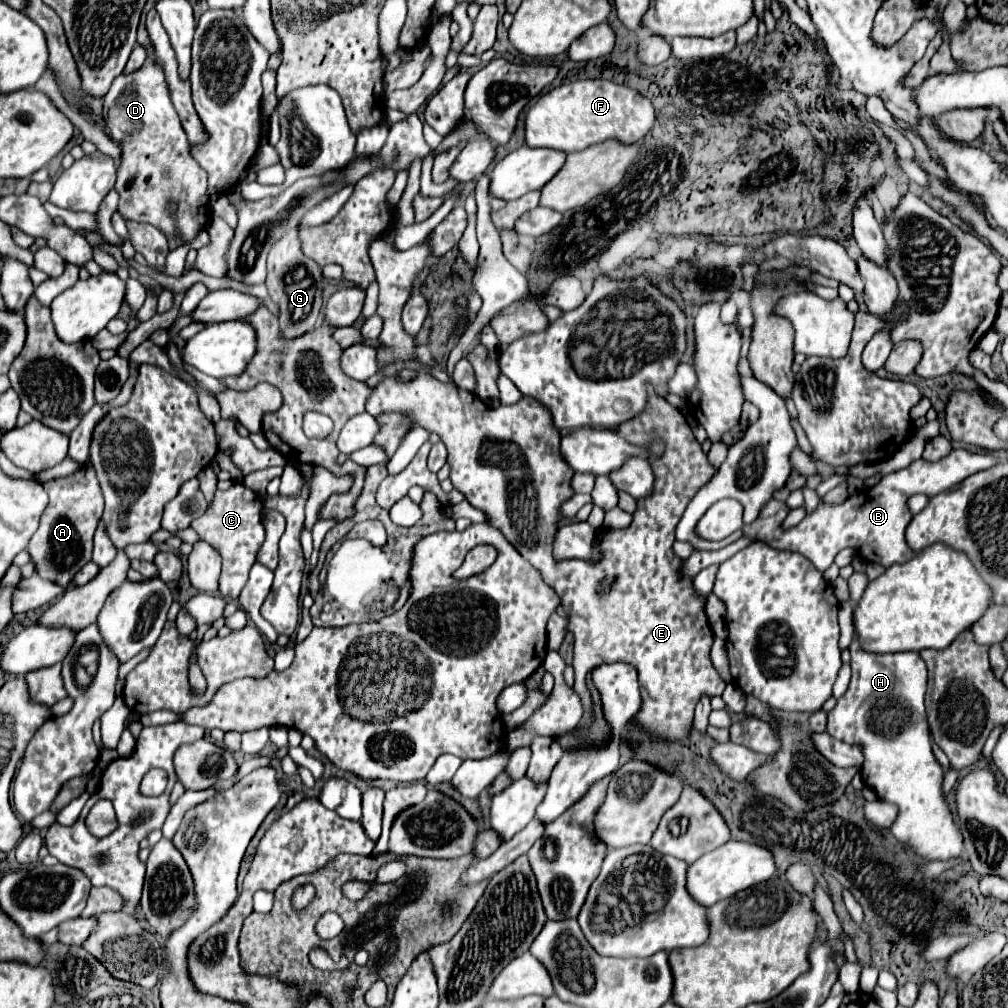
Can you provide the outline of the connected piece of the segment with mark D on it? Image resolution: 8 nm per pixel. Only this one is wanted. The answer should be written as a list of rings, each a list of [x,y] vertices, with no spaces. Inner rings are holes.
[[[149,58],[139,70],[117,76],[103,98],[103,120],[107,124],[111,138],[121,148],[121,162],[117,166],[117,182],[115,182],[115,192],[119,194],[119,214],[125,220],[149,222],[161,228],[161,232],[165,234],[181,232],[185,236],[185,242],[191,242],[195,234],[203,226],[207,226],[211,216],[209,196],[205,196],[207,172],[189,154],[189,140],[181,128],[181,122],[177,120],[177,112],[173,108],[169,86],[165,82],[165,72],[161,64]],[[169,200],[175,200],[179,206],[175,216],[169,216],[169,212],[165,212],[165,204]]]

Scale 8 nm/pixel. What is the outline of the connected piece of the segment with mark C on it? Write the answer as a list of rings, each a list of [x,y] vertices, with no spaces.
[[[243,482],[233,484],[229,490],[217,490],[211,508],[197,520],[193,520],[191,528],[207,540],[223,558],[223,570],[219,580],[219,592],[223,598],[237,600],[243,586],[247,584],[247,576],[251,566],[255,564],[257,552],[265,540],[265,528],[261,522],[261,498],[249,490]]]

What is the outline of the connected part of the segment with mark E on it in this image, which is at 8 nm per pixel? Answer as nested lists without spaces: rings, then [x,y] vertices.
[[[427,370],[415,372],[417,376],[407,382],[397,380],[397,374],[385,376],[385,380],[381,380],[367,398],[365,410],[371,416],[379,416],[391,410],[407,412],[417,426],[423,426],[441,436],[449,450],[447,464],[451,466],[449,480],[453,482],[453,488],[459,490],[473,508],[481,510],[487,518],[487,524],[497,528],[515,546],[515,550],[541,572],[543,580],[559,594],[561,604],[569,614],[569,630],[575,634],[575,680],[585,680],[585,674],[591,668],[601,666],[605,662],[627,660],[629,664],[635,664],[639,672],[643,708],[633,720],[653,734],[671,740],[683,738],[685,732],[693,726],[693,712],[701,694],[709,692],[709,696],[721,696],[721,692],[725,690],[725,684],[709,658],[713,632],[705,616],[705,600],[693,594],[691,580],[679,576],[681,558],[677,558],[671,548],[675,542],[673,532],[683,516],[683,510],[697,494],[701,484],[709,482],[709,476],[717,472],[707,462],[707,454],[703,454],[701,444],[695,440],[687,420],[675,406],[657,396],[657,392],[649,392],[649,406],[639,416],[633,416],[631,420],[623,422],[617,430],[621,432],[621,436],[625,436],[625,440],[635,444],[647,444],[649,436],[661,436],[667,442],[665,454],[661,458],[651,460],[651,468],[655,474],[653,496],[649,496],[649,500],[637,502],[637,512],[633,514],[633,522],[629,528],[605,530],[597,536],[595,542],[605,554],[599,564],[589,564],[581,560],[555,560],[553,540],[561,522],[561,504],[574,495],[570,486],[574,471],[561,456],[561,432],[553,426],[553,416],[549,408],[545,408],[535,398],[527,396],[523,396],[521,402],[513,406],[501,404],[499,408],[489,408],[477,394],[461,390],[451,382],[439,382]]]

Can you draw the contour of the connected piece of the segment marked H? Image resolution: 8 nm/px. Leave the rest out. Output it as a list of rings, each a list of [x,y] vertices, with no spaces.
[[[853,638],[851,646],[851,684],[847,692],[837,700],[835,708],[829,712],[827,720],[827,734],[835,740],[847,742],[847,744],[861,744],[865,754],[865,764],[861,768],[863,780],[867,786],[873,786],[877,796],[885,802],[893,802],[899,806],[899,818],[891,826],[891,834],[903,842],[909,844],[921,858],[935,862],[935,860],[947,860],[961,856],[963,840],[959,834],[959,828],[953,822],[953,816],[949,812],[949,806],[945,802],[945,796],[941,792],[943,782],[943,768],[937,764],[933,752],[931,752],[931,732],[927,724],[927,712],[925,712],[925,688],[927,688],[927,668],[921,660],[919,652],[895,652],[895,654],[869,654],[861,650],[857,644],[857,638]]]

